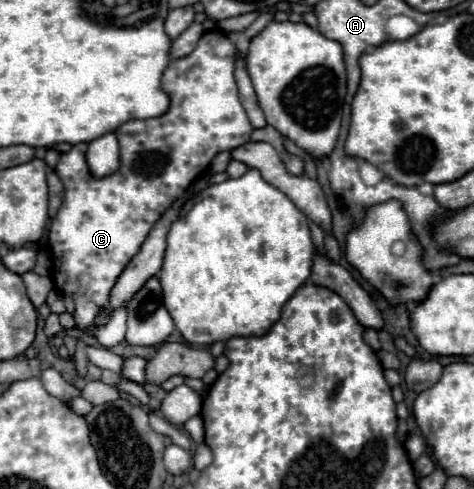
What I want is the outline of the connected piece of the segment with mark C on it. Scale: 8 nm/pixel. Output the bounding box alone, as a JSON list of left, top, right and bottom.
[48,31,252,349]

